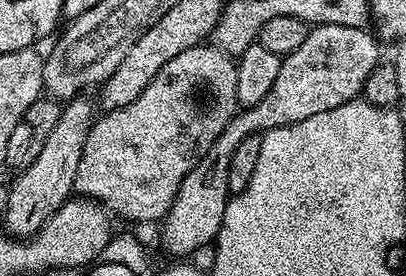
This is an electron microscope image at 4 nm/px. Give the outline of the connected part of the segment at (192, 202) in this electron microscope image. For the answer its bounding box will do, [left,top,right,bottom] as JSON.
[160,24,379,258]

